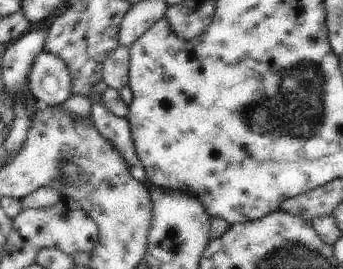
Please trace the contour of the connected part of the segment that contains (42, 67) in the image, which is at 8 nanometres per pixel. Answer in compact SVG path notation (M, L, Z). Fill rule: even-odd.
M42 51L34 57L27 76L27 87L43 106L54 107L68 100L72 77L62 59Z

